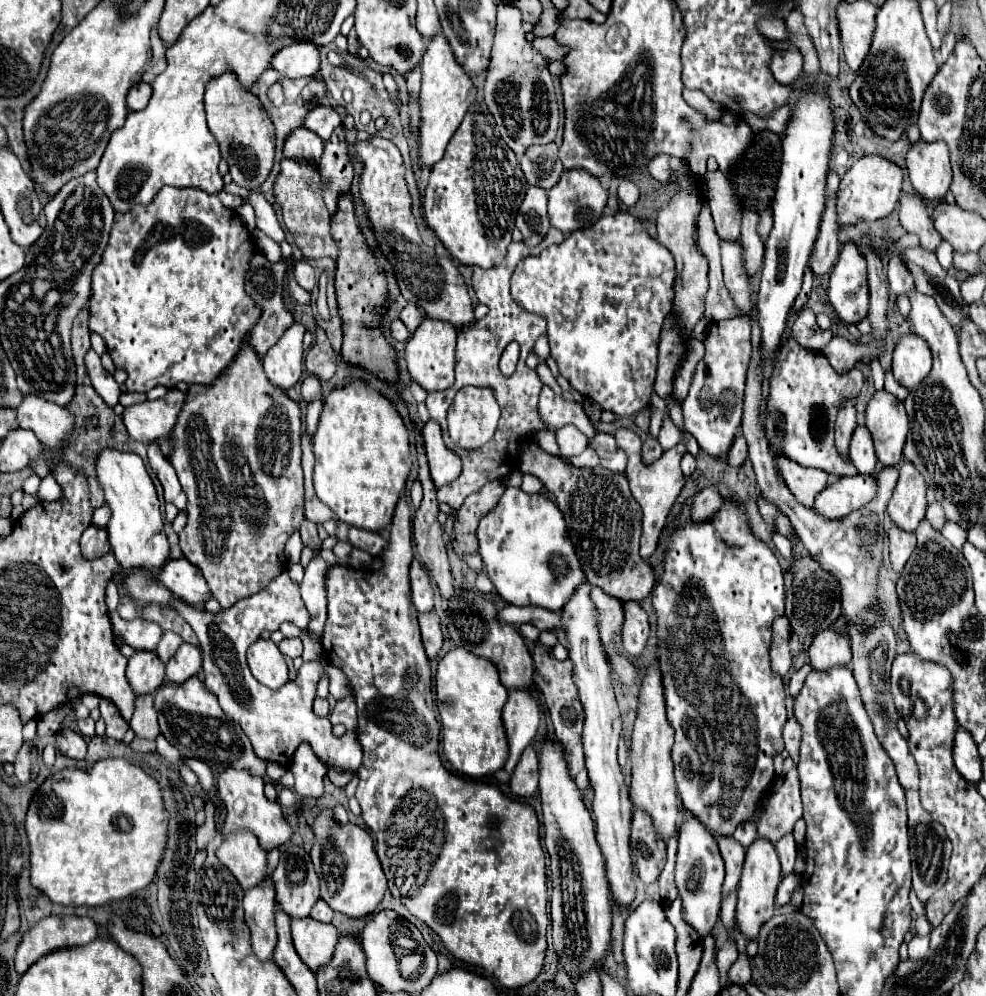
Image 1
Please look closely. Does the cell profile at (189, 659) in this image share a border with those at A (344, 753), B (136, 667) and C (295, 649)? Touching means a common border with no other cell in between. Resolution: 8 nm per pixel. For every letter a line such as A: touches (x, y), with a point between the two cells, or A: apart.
A: touches (201, 658)
B: touches (165, 671)
C: apart

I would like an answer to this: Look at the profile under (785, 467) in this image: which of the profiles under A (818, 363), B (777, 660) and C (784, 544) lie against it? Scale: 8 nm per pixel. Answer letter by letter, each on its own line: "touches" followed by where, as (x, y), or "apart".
A: touches (802, 464)
B: apart
C: apart

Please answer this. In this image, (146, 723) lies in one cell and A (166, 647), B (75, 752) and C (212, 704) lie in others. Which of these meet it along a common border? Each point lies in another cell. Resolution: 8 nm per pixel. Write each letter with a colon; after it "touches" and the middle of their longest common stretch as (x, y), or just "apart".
A: apart
B: apart
C: touches (157, 714)

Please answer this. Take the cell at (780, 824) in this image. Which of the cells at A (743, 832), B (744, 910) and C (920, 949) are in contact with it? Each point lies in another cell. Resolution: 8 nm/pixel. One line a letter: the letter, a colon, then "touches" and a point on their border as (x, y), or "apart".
A: touches (756, 830)
B: touches (766, 840)
C: apart

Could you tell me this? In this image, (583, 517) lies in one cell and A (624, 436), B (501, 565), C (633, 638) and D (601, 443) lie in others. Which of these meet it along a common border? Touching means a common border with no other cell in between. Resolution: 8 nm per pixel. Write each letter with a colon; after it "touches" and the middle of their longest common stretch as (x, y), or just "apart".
A: touches (641, 517)
B: touches (568, 532)
C: touches (632, 600)
D: touches (612, 471)

